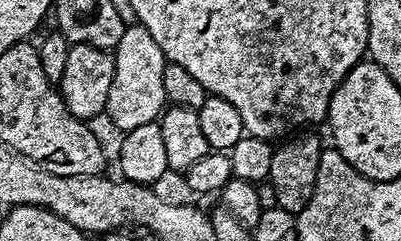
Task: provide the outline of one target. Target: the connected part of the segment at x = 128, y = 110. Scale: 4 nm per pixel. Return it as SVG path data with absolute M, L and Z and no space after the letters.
M136 24L125 28L122 39L114 50L114 56L114 83L110 83L106 117L109 117L120 131L142 127L142 123L156 121L166 105L162 87L162 71L166 58L162 47L154 43L154 35L150 35L150 31L146 31L144 25Z

